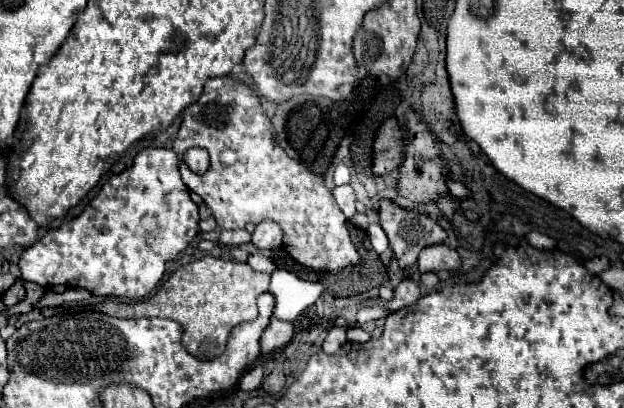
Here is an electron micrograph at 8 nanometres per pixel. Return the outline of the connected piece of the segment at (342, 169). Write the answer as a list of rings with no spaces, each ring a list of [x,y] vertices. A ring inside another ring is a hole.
[[[345,162],[337,164],[333,178],[335,178],[335,184],[337,184],[337,186],[349,184],[349,180],[351,180],[351,164],[345,164]]]

